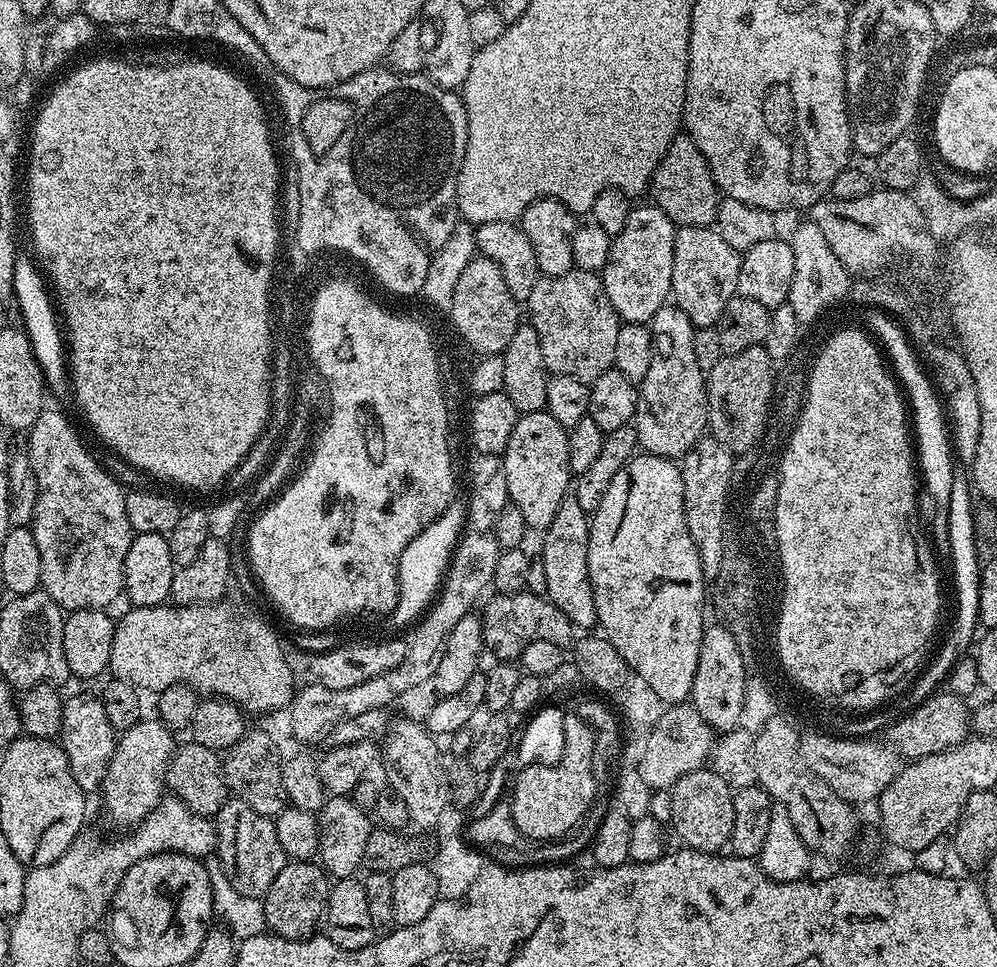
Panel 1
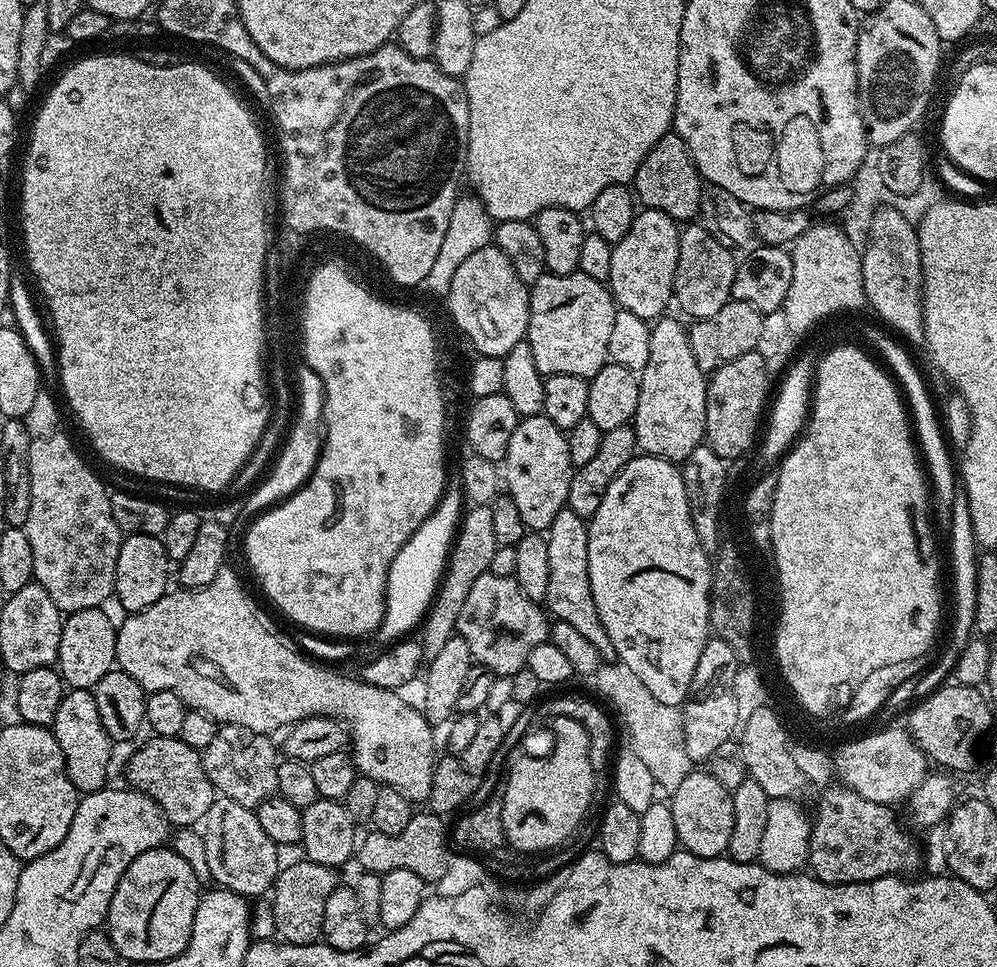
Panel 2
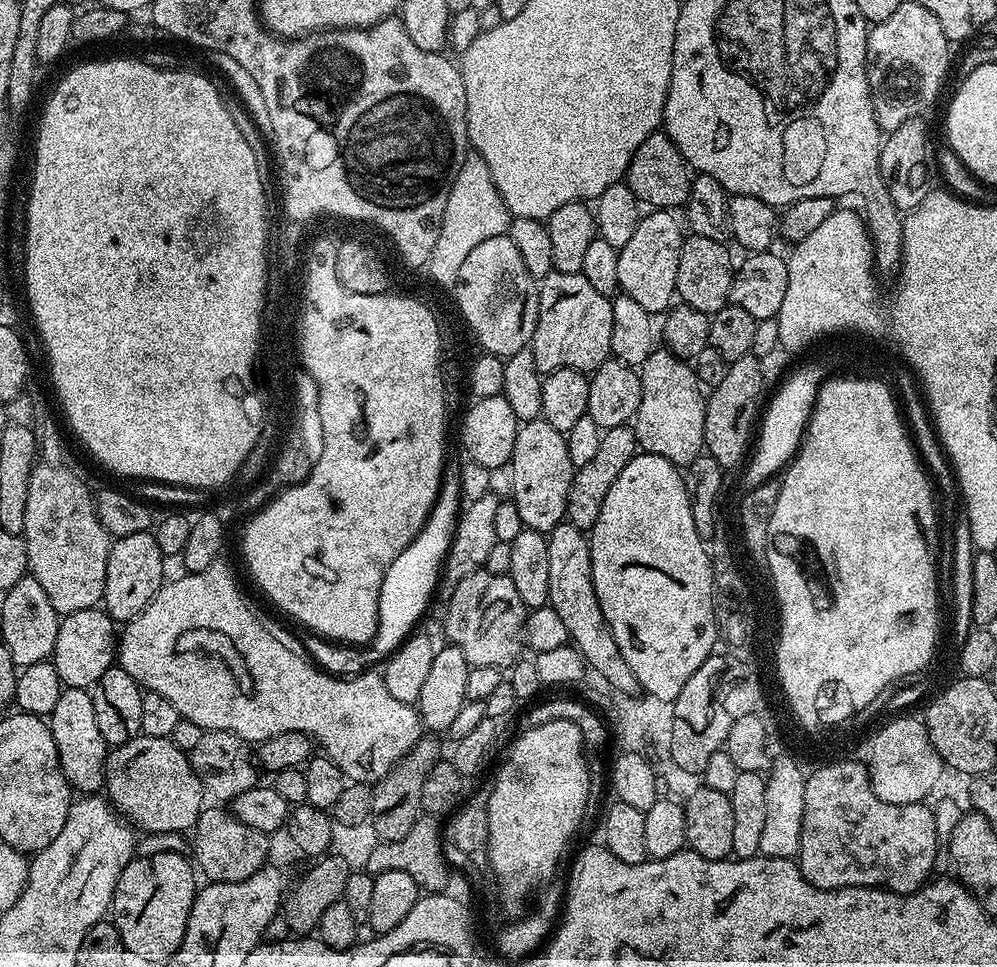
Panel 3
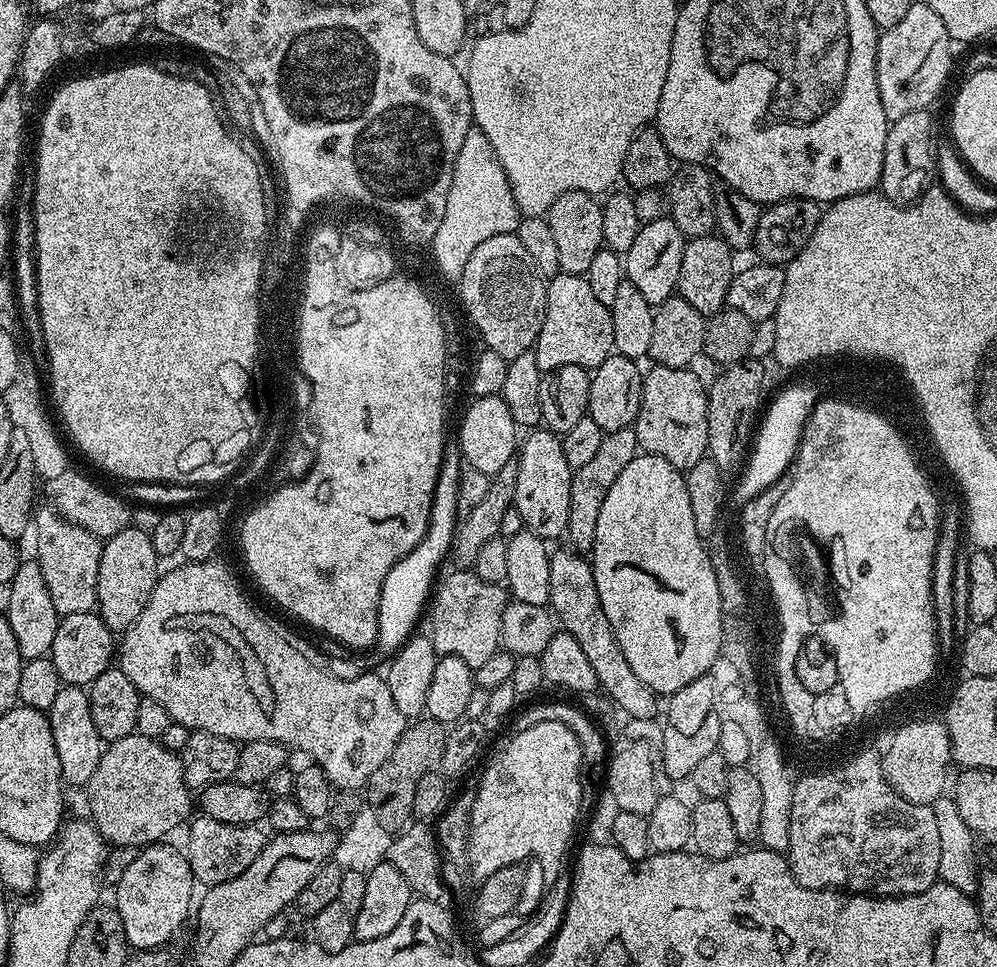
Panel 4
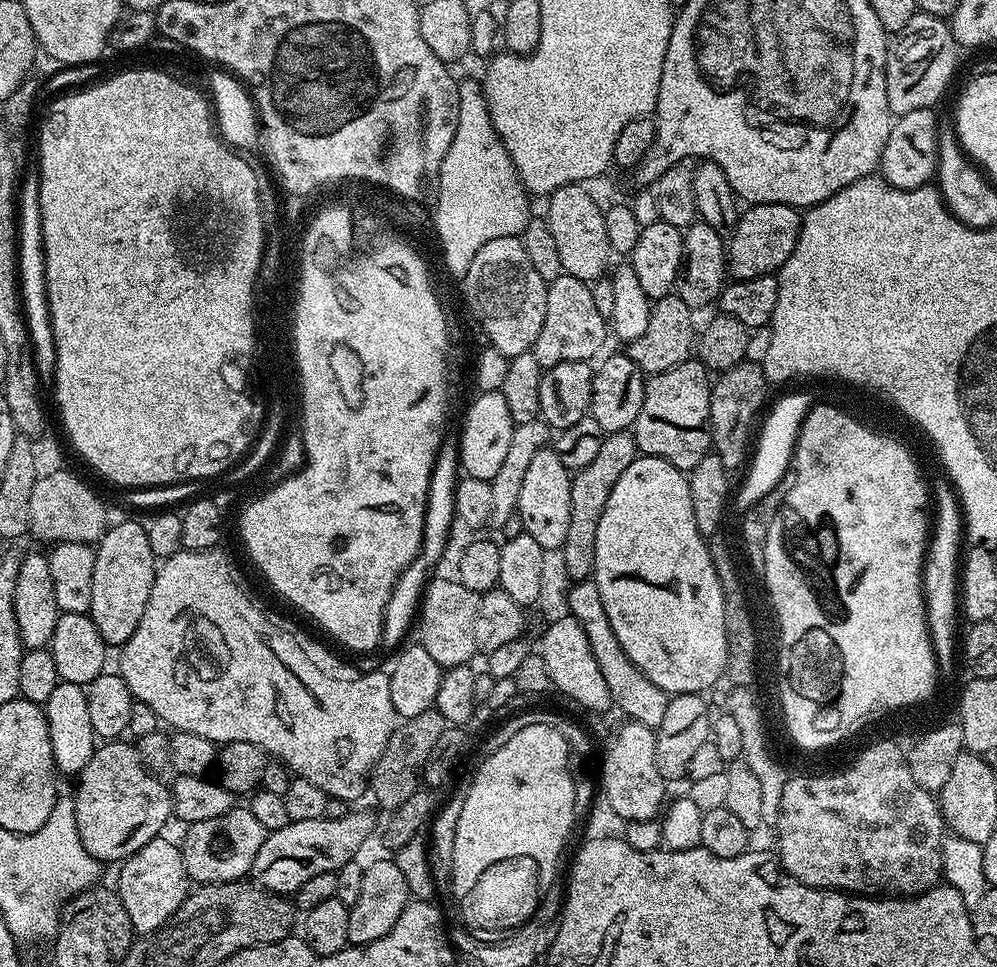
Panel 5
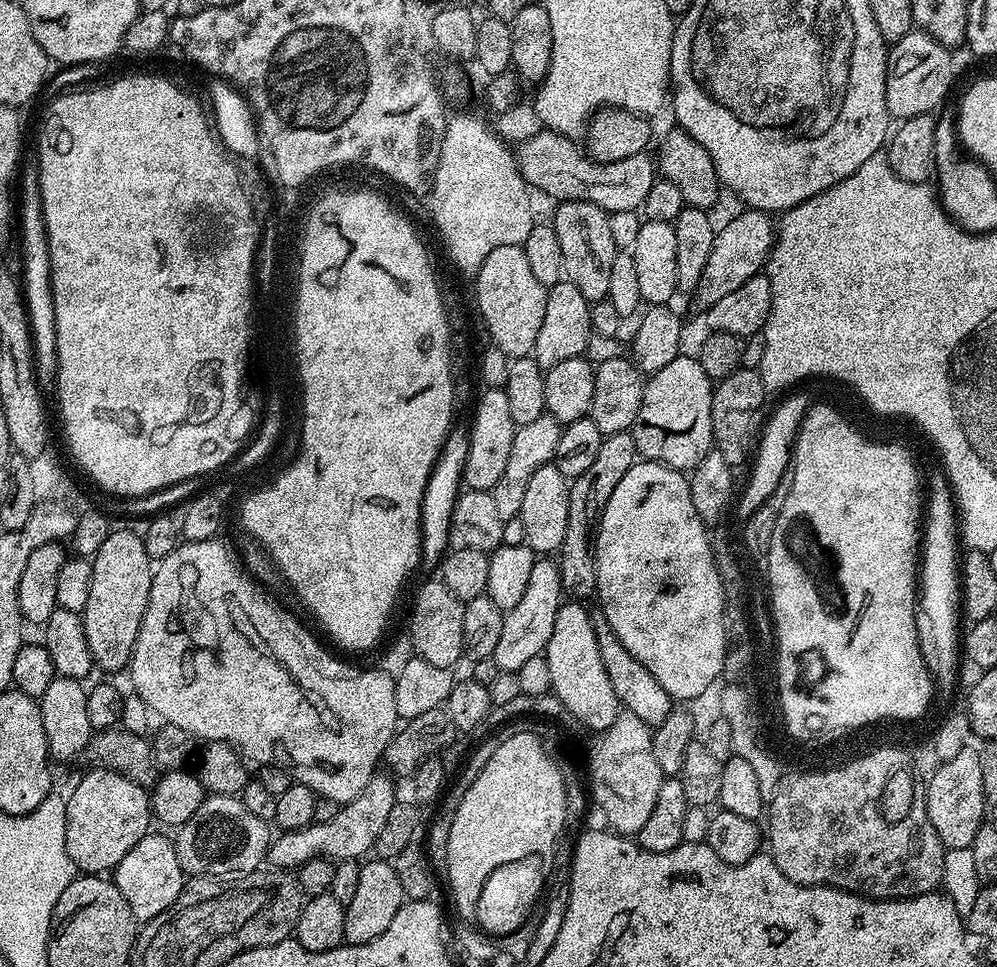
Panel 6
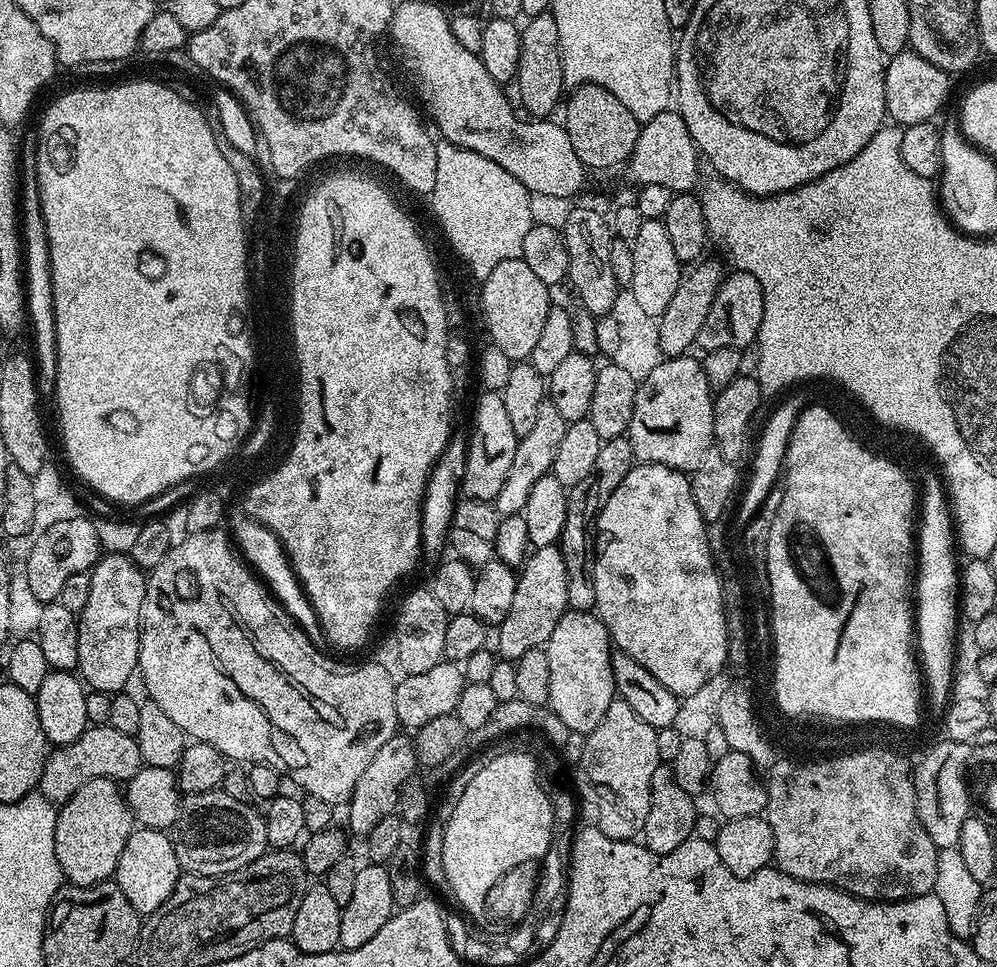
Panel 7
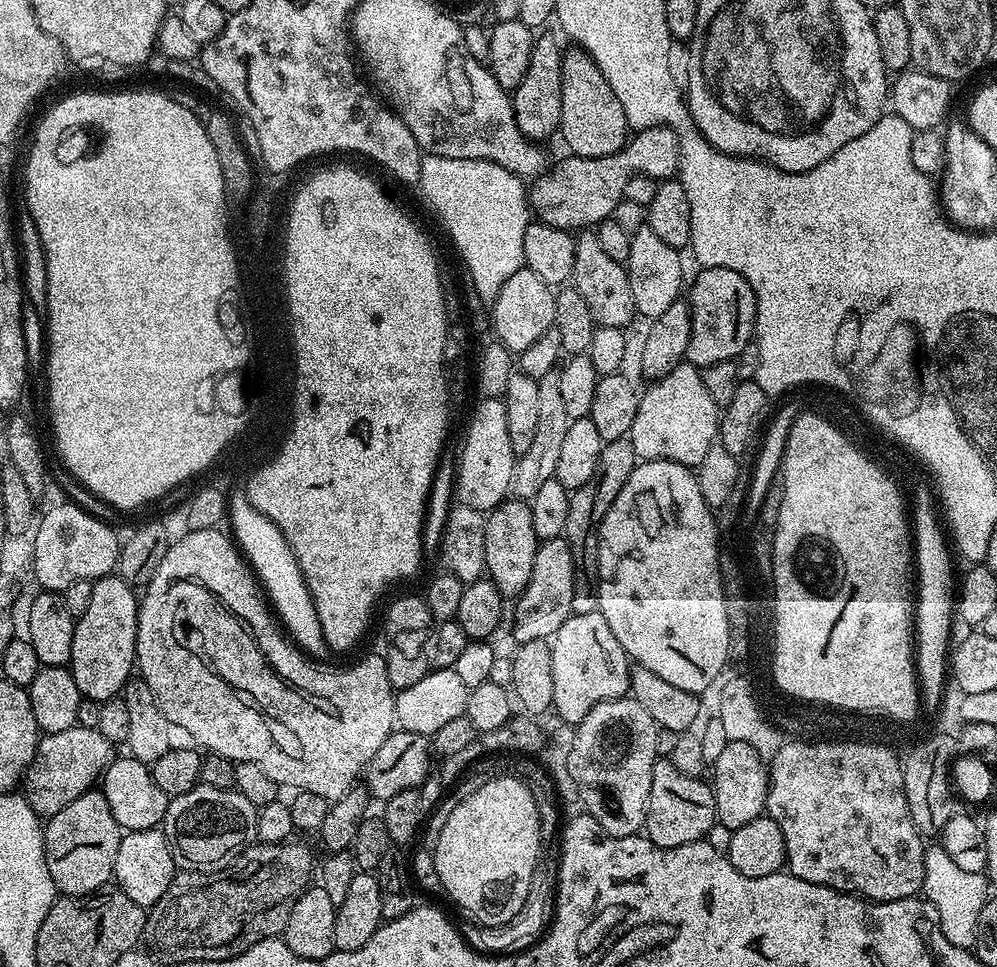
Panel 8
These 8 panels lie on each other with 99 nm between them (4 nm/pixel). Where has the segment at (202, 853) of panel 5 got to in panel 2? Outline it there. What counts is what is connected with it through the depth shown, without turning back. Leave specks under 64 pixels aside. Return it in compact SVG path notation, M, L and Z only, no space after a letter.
M217 795L204 815L202 833L207 865L219 887L245 898L260 898L276 883L282 867L281 849L272 841L270 834L262 830L262 822L258 822L253 809L242 806L242 802Z

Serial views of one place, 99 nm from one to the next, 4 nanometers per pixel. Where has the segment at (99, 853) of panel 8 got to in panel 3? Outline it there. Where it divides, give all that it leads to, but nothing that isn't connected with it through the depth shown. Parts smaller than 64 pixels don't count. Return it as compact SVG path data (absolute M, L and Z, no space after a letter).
M141 734L134 737L130 742L115 745L109 751L108 760L104 763L103 791L112 807L120 813L121 817L129 825L135 826L137 829L140 827L141 833L187 833L189 830L195 829L196 820L206 804L204 787L200 784L196 771L192 769L189 753L166 736L150 738Z

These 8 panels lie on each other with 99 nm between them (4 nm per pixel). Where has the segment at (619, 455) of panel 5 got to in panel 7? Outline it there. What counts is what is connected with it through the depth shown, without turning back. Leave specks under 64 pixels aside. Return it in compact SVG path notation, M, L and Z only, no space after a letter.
M627 435L603 441L598 450L598 459L594 470L578 482L578 486L568 489L566 506L566 526L562 526L558 545L562 558L566 562L566 598L573 612L590 612L595 609L594 598L594 562L596 561L596 520L602 514L602 506L610 502L610 494L618 490L618 482L634 467L636 455L630 446Z

